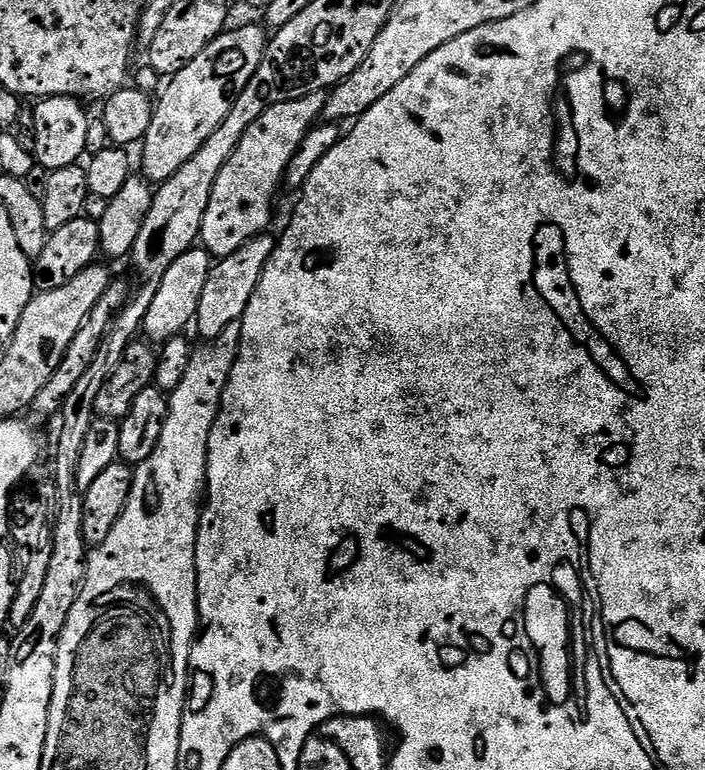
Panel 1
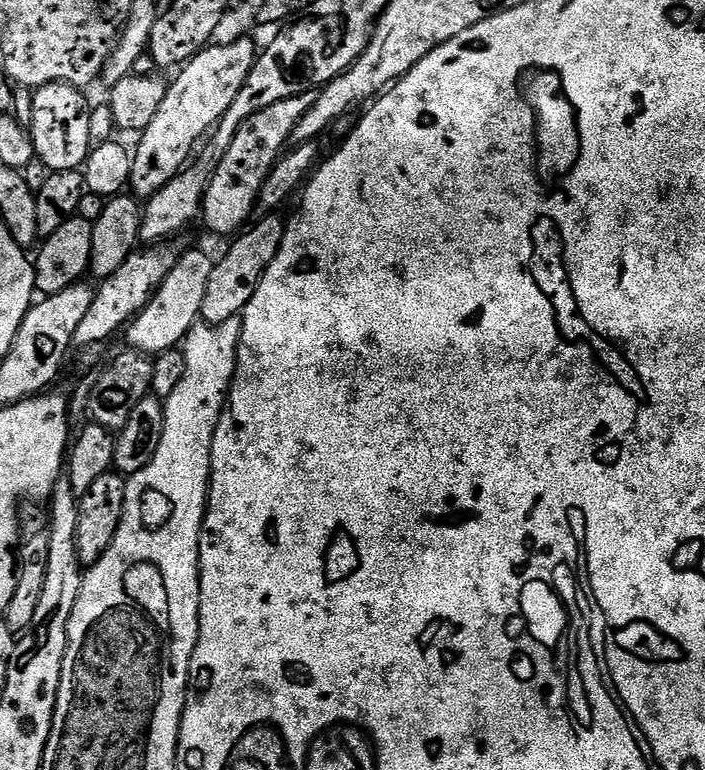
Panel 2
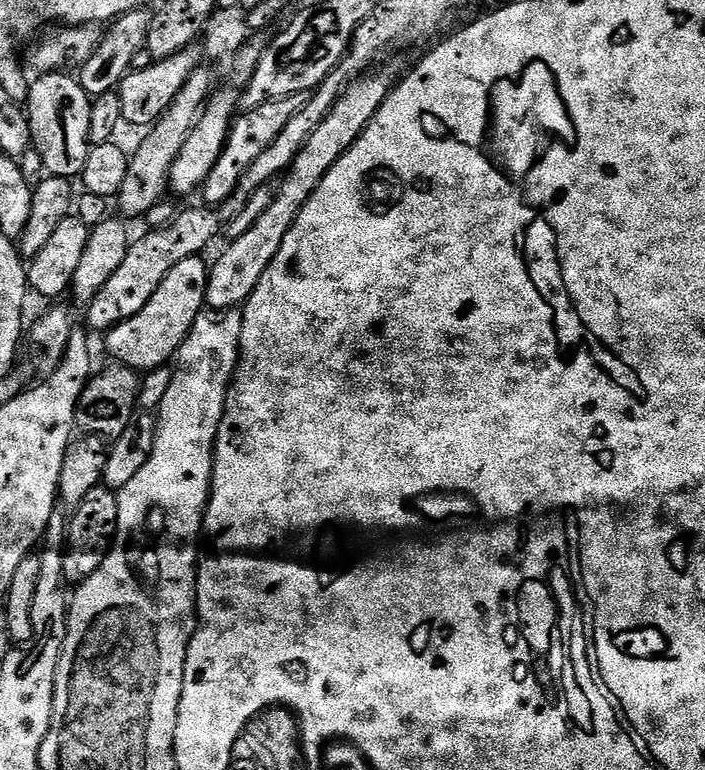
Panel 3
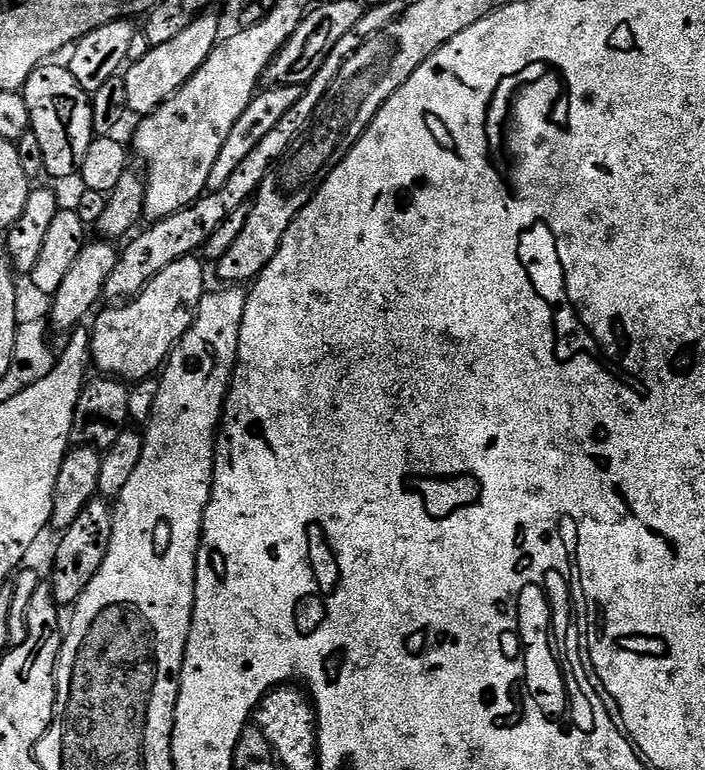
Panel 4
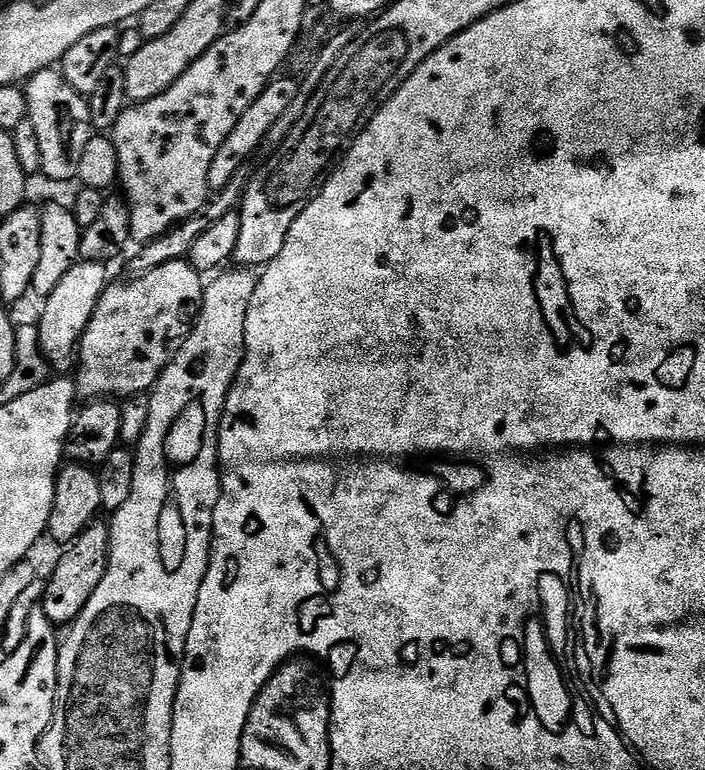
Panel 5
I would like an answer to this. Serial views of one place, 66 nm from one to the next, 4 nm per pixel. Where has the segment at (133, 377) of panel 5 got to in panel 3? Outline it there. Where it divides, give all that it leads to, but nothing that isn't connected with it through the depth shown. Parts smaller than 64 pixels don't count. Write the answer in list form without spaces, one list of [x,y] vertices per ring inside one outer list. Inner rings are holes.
[[[198,255],[178,262],[178,266],[166,274],[166,282],[158,286],[154,298],[150,298],[134,318],[107,333],[108,352],[113,361],[137,370],[151,370],[165,367],[179,353],[180,344],[206,308],[210,264],[204,259],[203,255]]]

